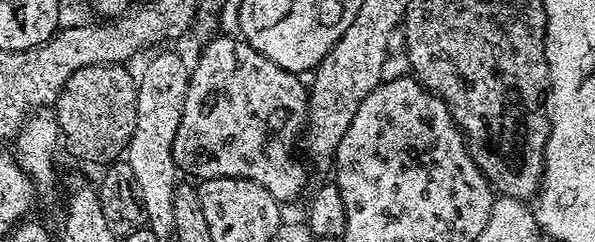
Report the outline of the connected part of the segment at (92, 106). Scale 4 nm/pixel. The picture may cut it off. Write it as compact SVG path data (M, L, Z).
M99 63L78 69L57 95L54 116L62 143L76 159L84 163L115 163L125 154L134 133L138 113L137 76L119 63Z

